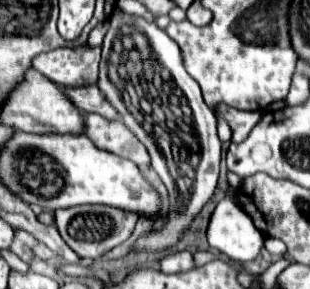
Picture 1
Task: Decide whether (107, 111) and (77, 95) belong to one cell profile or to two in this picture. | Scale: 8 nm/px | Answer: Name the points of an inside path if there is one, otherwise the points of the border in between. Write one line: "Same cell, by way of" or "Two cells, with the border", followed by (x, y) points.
Same cell, by way of (92, 108)

